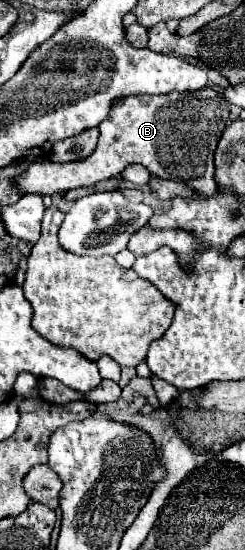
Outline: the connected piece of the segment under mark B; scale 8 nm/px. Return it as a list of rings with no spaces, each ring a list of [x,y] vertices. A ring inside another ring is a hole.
[[[205,86],[195,92],[171,92],[161,96],[129,96],[113,104],[109,116],[99,124],[99,142],[91,156],[79,162],[57,164],[51,160],[35,162],[19,176],[17,186],[21,194],[33,192],[51,196],[71,188],[83,188],[107,178],[119,178],[129,164],[145,166],[161,180],[183,182],[189,188],[213,196],[217,184],[213,180],[213,154],[223,128],[229,122],[227,100]]]

